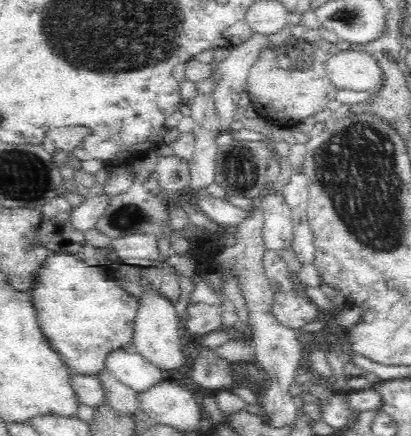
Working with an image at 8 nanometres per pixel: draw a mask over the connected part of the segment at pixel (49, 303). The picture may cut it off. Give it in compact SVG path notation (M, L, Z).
M55 253L40 270L40 283L32 289L37 323L49 345L62 357L73 374L95 376L106 370L106 359L114 351L124 351L134 339L134 320L138 310L136 297L118 285L110 268L87 265L71 254Z

